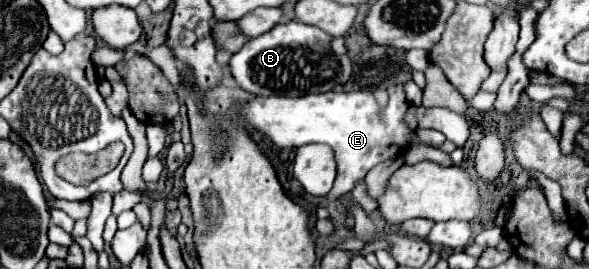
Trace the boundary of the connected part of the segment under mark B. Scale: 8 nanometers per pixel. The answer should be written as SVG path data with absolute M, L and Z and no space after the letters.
M297 20L279 24L273 30L251 38L231 56L229 68L237 84L255 96L301 96L311 92L329 92L351 78L353 62L343 38L333 38L317 26Z

